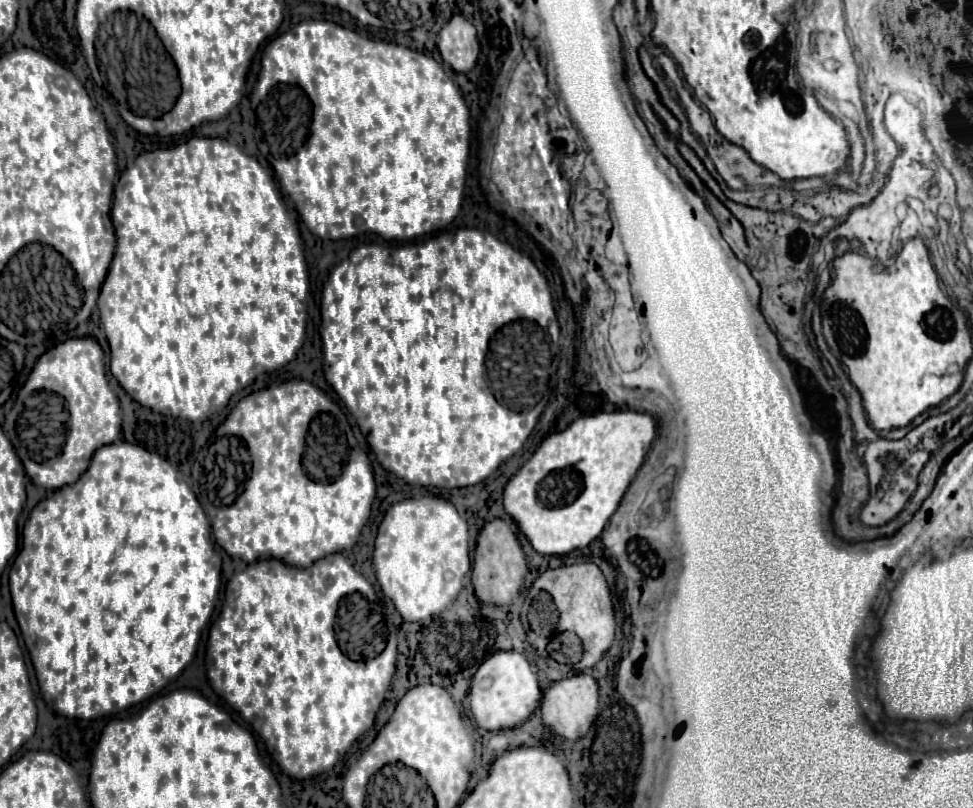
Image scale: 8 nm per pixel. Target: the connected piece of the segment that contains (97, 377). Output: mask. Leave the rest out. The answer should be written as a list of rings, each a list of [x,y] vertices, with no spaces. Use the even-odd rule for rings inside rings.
[[[91,337],[69,339],[45,355],[35,363],[25,387],[17,395],[17,401],[11,411],[9,423],[3,425],[9,441],[13,443],[17,457],[23,461],[27,475],[33,479],[37,487],[47,491],[63,489],[65,485],[73,485],[81,473],[87,471],[93,453],[101,445],[111,445],[121,437],[121,409],[119,399],[109,389],[109,381],[105,377],[103,367],[103,351],[99,343]]]

